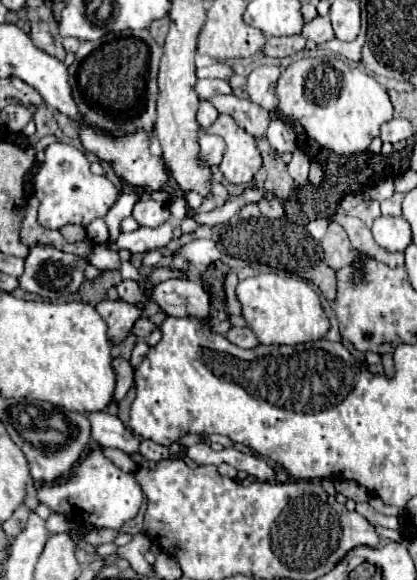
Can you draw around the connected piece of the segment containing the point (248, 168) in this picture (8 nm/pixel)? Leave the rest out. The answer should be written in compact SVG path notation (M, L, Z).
M220 114L210 128L200 128L200 132L218 134L224 138L226 152L220 162L220 170L230 184L252 182L254 174L262 166L262 156L256 146L256 140L250 134L236 126L236 122L226 114Z

